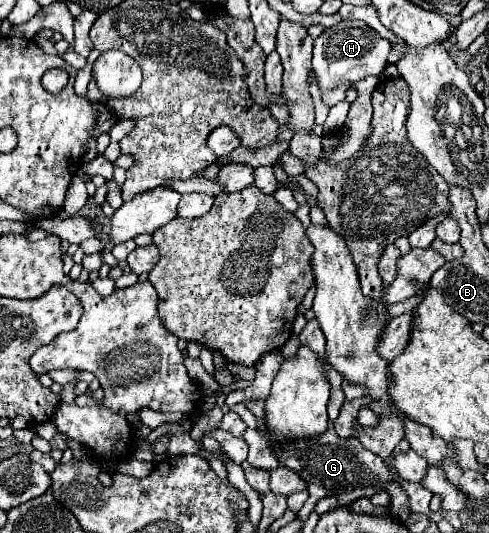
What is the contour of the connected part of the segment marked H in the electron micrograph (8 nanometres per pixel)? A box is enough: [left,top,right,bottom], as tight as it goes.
[312,21,390,91]

